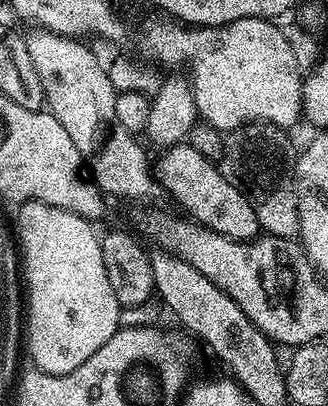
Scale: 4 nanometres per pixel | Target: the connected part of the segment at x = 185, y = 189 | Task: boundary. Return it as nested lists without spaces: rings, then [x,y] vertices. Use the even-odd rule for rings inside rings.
[[[188,142],[171,144],[161,153],[152,171],[167,197],[171,196],[189,219],[195,224],[211,228],[216,234],[224,234],[233,240],[252,240],[259,235],[258,219],[248,206],[248,198],[224,178],[221,167],[215,161],[204,158]],[[186,211],[186,212],[185,212]]]

